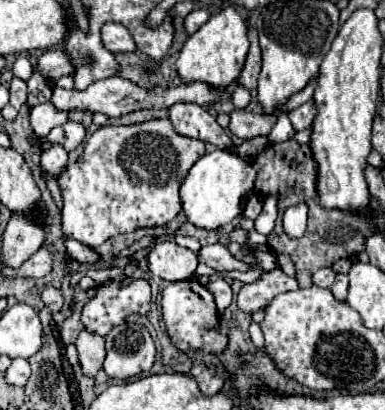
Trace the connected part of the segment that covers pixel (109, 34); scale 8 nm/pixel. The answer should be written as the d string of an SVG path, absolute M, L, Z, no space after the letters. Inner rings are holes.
M106 24L102 28L102 42L110 52L134 52L134 38L122 24Z

